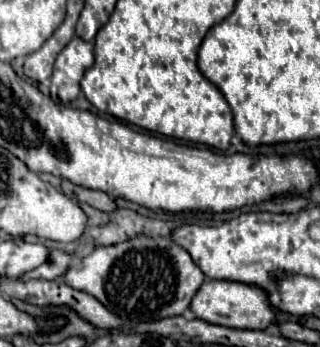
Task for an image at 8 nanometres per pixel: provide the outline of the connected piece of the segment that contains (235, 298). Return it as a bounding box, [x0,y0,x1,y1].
[190,279,276,331]

